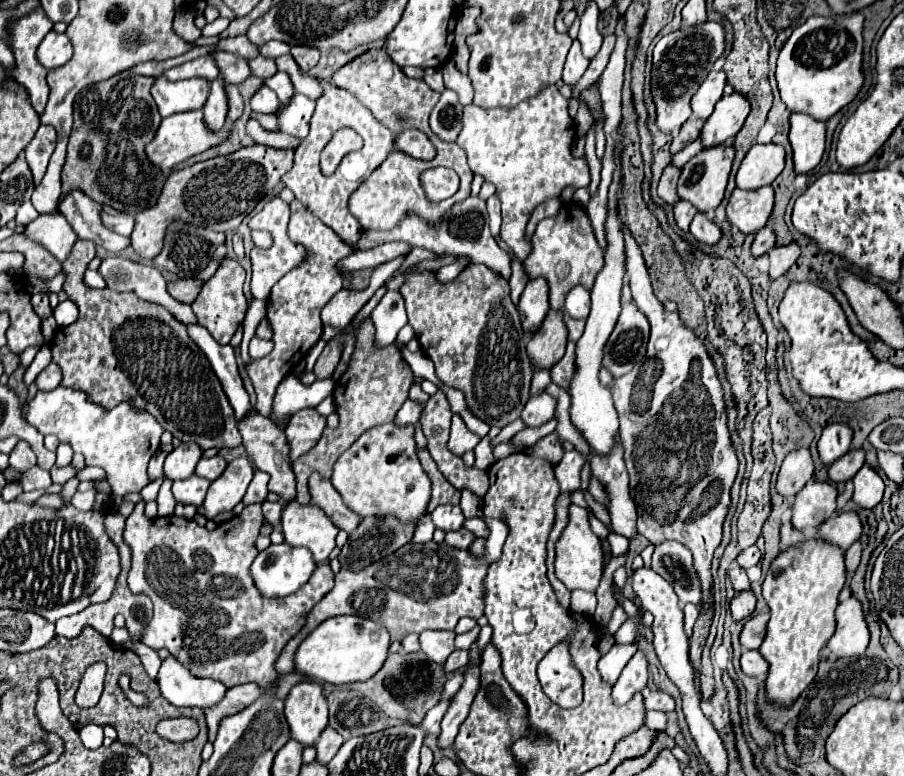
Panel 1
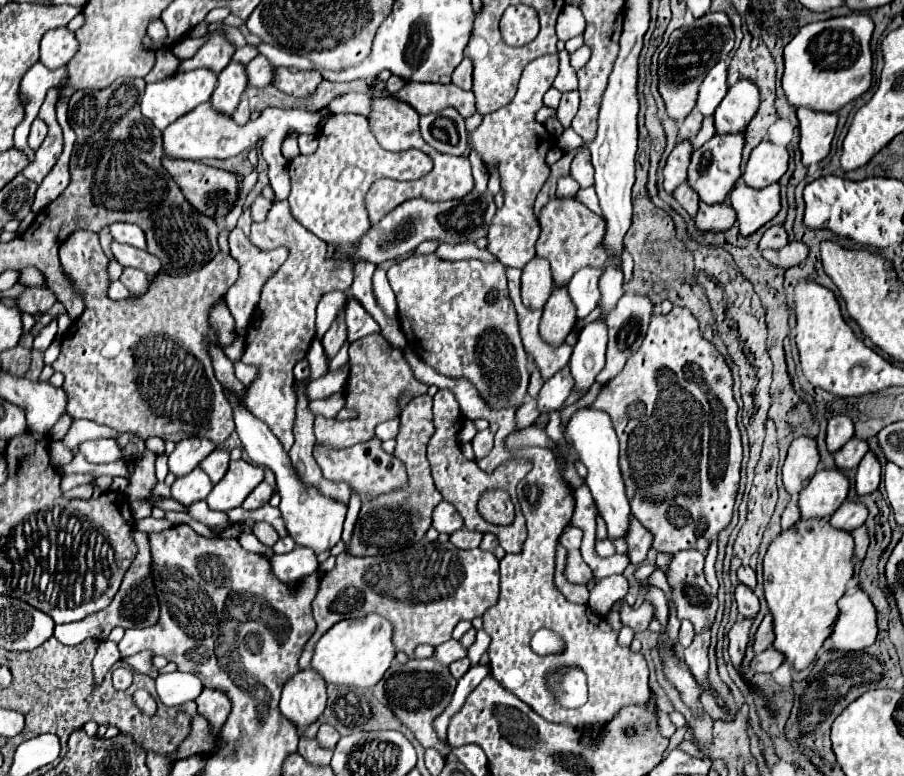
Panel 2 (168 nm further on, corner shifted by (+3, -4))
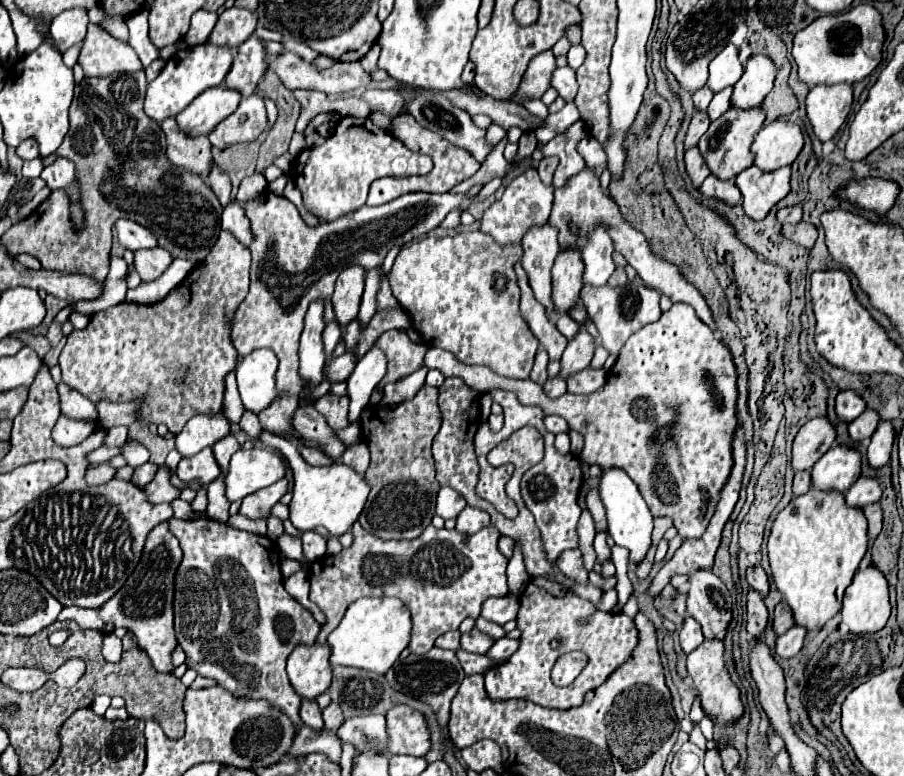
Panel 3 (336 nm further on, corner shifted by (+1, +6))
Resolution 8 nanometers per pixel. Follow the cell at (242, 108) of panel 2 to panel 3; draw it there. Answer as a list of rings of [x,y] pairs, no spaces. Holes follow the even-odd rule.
[[[251,94],[247,98],[241,98],[239,108],[211,132],[209,140],[217,148],[227,148],[237,142],[257,140],[257,136],[267,128],[269,120],[265,114],[263,98]]]

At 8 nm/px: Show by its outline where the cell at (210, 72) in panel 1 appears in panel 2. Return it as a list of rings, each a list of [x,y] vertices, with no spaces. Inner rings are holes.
[[[213,34],[193,58],[179,64],[179,72],[195,70],[195,68],[209,68],[219,74],[231,62],[231,56],[235,50],[237,50],[235,44],[231,44],[225,34]]]

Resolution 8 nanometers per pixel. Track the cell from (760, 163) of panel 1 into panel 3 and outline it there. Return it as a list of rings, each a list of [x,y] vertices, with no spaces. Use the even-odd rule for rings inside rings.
[[[775,120],[759,130],[753,142],[755,166],[763,172],[789,166],[803,148],[803,134],[797,124]]]

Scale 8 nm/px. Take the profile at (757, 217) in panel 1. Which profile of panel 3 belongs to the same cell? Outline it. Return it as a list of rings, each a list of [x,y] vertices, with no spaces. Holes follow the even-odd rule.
[[[757,166],[743,170],[735,184],[743,194],[743,210],[753,220],[763,220],[769,210],[787,196],[789,192],[791,168],[783,166],[769,174],[761,172]]]

